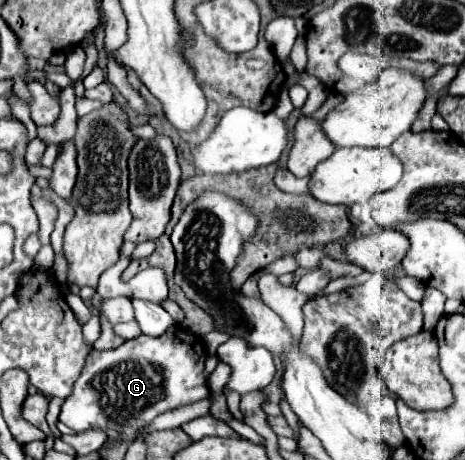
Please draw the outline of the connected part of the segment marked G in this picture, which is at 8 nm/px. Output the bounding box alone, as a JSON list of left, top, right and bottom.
[58,327,208,439]

